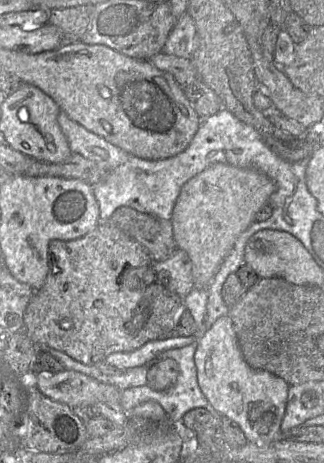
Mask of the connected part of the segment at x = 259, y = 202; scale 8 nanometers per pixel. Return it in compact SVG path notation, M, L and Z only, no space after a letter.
M215 163L207 167L182 186L173 209L171 223L177 249L184 250L190 258L194 287L208 287L237 238L255 221L256 214L268 205L274 190L274 183L263 173L224 163Z

